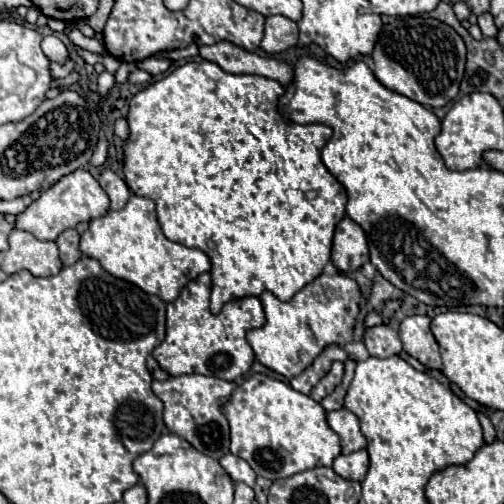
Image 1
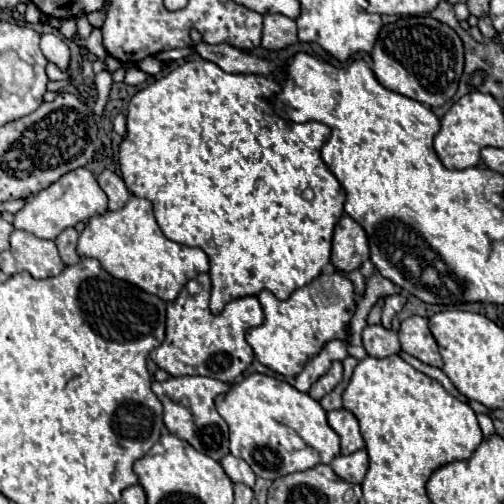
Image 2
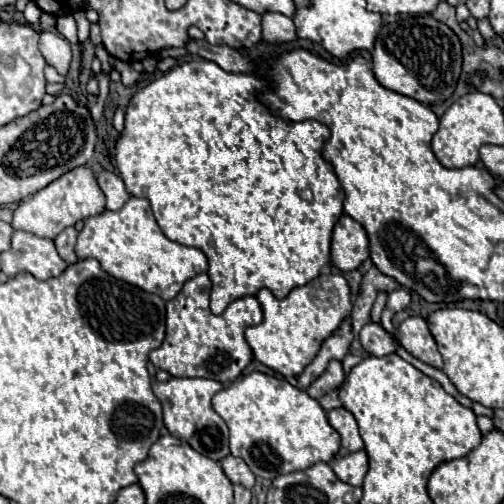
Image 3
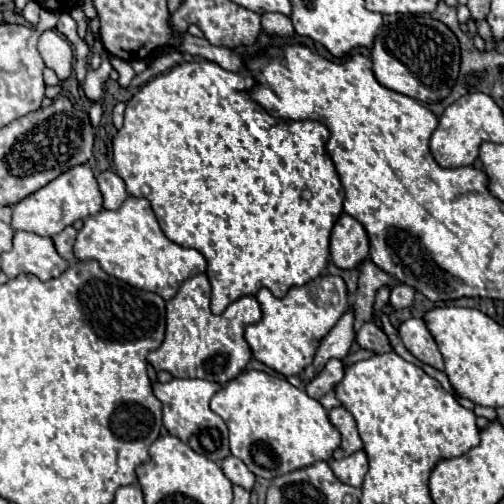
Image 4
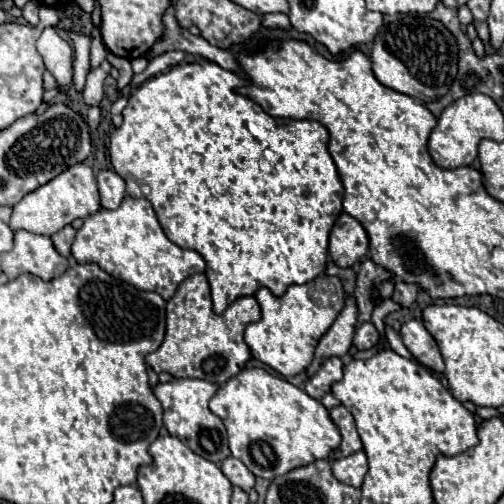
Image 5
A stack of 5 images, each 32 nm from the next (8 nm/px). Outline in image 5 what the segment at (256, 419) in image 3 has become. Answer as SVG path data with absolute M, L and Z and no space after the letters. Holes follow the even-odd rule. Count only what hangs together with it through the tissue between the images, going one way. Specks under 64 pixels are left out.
M244 368L234 378L230 378L224 386L220 386L218 392L210 400L210 410L222 418L228 430L228 442L230 442L232 456L242 460L246 468L254 476L260 476L260 478L272 480L294 468L312 464L316 460L326 460L330 452L334 452L340 446L340 432L330 420L330 414L322 406L322 402L310 398L304 390L292 386L284 378L268 374L262 368Z

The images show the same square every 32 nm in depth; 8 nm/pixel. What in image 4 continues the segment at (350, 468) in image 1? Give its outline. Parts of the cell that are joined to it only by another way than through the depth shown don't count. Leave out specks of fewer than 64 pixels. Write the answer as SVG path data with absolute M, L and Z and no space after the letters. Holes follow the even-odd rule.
M364 450L344 456L340 460L332 460L328 464L334 470L336 478L342 480L344 484L350 484L350 486L362 486L362 480L368 472L368 458L366 458Z

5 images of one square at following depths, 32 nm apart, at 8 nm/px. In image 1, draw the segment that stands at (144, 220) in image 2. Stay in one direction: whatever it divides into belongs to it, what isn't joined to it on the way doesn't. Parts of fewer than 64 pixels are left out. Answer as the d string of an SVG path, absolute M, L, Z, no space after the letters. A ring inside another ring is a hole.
M136 194L130 196L122 210L110 210L106 216L94 218L80 238L80 250L82 254L96 258L112 276L128 280L144 292L160 296L164 302L176 300L184 284L210 272L210 258L202 250L168 240L158 224L154 200Z

